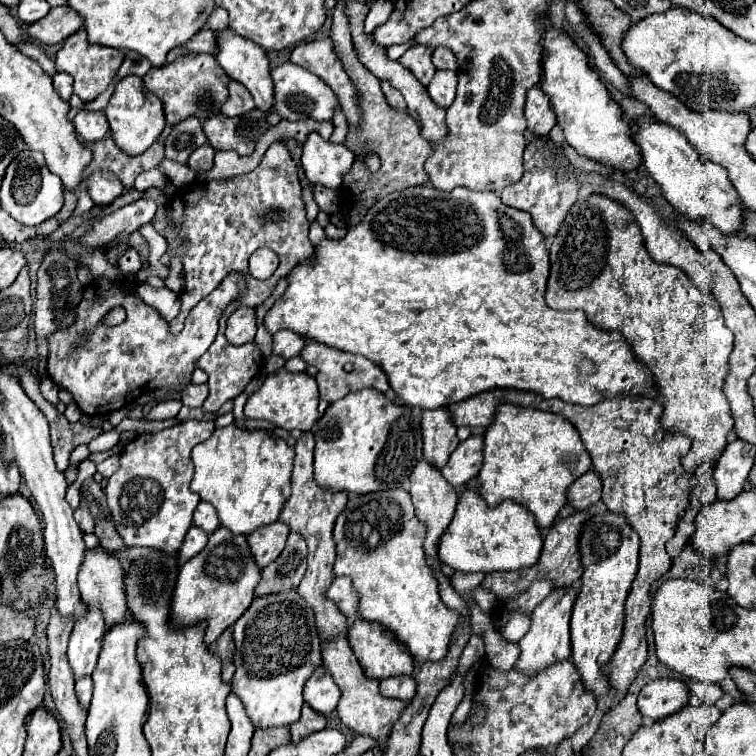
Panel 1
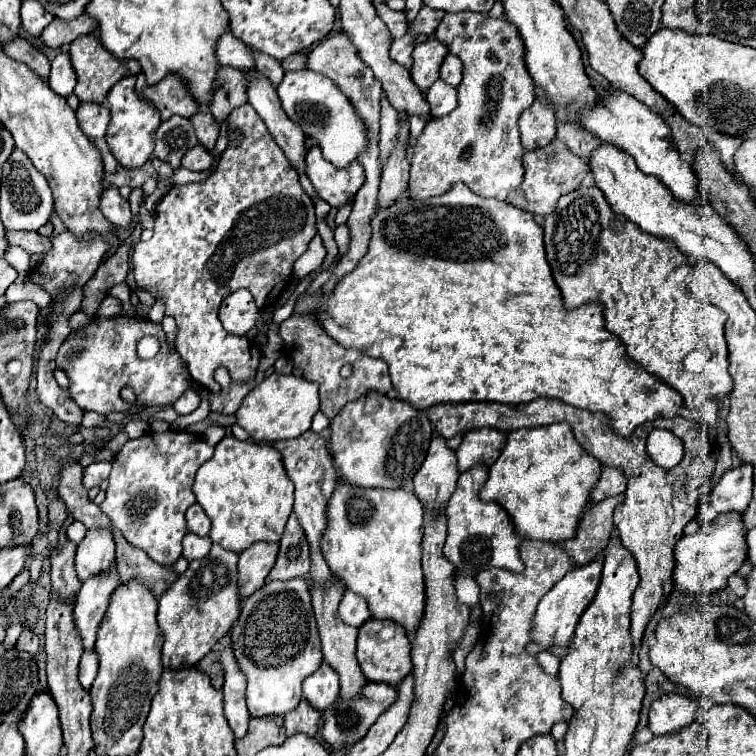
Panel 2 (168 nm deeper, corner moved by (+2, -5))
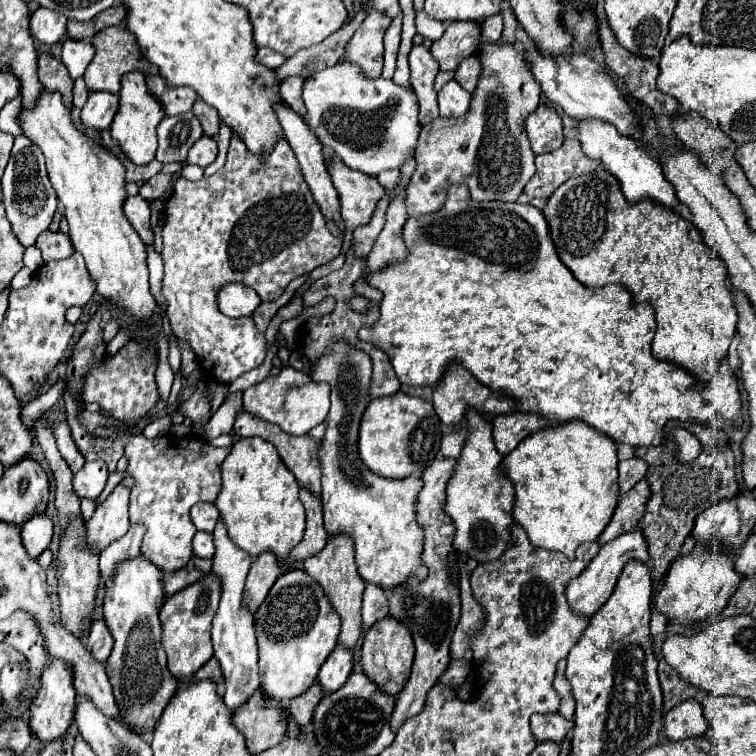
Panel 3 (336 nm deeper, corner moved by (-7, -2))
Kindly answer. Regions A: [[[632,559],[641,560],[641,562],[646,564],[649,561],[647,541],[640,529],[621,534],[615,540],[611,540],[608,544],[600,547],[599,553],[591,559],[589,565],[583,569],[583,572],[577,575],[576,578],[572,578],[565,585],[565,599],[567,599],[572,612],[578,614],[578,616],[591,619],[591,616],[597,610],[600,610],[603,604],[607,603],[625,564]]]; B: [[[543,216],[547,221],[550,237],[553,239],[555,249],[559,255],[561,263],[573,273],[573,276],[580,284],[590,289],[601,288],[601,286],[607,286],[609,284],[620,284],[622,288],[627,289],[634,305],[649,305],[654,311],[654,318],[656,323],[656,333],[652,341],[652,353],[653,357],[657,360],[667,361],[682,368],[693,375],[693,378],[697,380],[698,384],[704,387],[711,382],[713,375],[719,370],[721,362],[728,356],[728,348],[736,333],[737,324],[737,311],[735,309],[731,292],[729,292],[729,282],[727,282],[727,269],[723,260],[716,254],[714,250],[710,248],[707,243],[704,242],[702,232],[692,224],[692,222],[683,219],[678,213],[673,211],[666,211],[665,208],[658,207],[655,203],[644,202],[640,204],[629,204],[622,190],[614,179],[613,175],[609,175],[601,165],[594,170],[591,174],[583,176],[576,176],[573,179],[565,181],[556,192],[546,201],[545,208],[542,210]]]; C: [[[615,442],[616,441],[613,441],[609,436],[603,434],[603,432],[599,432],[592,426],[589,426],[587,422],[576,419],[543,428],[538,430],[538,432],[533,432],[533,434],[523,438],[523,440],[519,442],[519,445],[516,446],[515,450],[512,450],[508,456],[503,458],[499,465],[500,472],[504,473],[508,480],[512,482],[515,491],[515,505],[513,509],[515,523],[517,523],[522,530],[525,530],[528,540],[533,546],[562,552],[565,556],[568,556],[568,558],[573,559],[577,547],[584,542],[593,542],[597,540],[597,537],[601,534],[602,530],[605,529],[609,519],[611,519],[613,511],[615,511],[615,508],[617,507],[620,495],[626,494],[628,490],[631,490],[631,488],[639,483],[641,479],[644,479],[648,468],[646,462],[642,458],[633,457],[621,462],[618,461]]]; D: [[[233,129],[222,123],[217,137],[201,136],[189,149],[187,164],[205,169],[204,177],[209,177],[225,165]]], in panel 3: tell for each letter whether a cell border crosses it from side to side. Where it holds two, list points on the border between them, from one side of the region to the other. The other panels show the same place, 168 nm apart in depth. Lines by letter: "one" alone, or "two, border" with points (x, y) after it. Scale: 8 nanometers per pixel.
A: one
B: one
C: two, border (618, 461), (617, 482), (619, 495)
D: two, border (216, 137), (217, 155), (209, 165), (203, 168)

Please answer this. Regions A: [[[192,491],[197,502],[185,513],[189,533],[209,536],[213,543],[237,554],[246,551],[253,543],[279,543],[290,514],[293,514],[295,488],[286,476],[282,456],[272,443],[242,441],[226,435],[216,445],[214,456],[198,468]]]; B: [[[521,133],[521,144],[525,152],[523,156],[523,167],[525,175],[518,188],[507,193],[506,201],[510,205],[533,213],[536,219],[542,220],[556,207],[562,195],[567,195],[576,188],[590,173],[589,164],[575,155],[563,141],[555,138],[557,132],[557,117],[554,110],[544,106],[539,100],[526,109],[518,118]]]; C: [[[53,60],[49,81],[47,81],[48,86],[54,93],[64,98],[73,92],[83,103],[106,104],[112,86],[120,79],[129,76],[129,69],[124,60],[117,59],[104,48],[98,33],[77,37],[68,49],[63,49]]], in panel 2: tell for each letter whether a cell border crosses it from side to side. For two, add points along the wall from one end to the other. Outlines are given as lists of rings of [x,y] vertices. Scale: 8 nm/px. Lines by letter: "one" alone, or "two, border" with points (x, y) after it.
A: two, border (197, 501), (210, 521), (209, 535)
B: two, border (555, 138), (544, 146), (525, 152)
C: two, border (68, 49), (70, 62), (76, 76), (73, 91)

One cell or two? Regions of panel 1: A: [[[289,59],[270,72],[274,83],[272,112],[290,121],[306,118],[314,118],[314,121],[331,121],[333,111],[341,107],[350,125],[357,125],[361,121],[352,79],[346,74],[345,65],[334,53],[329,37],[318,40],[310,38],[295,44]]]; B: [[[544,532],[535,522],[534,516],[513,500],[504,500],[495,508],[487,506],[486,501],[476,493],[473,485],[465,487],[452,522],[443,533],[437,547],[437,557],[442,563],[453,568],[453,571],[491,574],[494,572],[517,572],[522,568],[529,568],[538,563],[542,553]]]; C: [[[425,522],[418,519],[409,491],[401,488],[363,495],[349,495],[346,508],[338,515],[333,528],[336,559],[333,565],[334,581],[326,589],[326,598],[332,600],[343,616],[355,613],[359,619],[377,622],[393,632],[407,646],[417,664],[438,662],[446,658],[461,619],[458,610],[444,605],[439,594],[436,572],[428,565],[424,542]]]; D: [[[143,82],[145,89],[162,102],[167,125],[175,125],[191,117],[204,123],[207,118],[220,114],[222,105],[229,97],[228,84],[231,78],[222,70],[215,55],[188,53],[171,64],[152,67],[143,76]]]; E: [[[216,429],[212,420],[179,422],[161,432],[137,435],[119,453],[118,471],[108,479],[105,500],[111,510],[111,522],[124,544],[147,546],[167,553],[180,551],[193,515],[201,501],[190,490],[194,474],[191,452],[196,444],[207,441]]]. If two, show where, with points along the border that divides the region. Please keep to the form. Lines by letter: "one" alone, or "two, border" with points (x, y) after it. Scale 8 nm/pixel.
A: two, border (288, 61), (315, 73), (333, 91), (339, 106)
B: one
C: two, border (335, 577), (347, 576), (350, 579), (351, 586), (358, 597), (356, 604), (357, 612)
D: one
E: one

